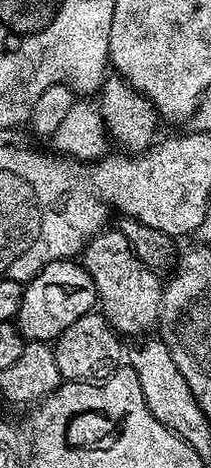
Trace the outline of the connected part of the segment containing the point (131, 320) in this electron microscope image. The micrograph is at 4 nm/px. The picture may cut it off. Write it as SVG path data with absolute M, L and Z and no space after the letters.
M119 229L101 230L89 241L82 252L82 265L90 273L96 286L99 310L108 318L108 324L121 336L140 335L157 326L160 321L160 306L164 300L161 276L155 275L132 251L130 241Z

